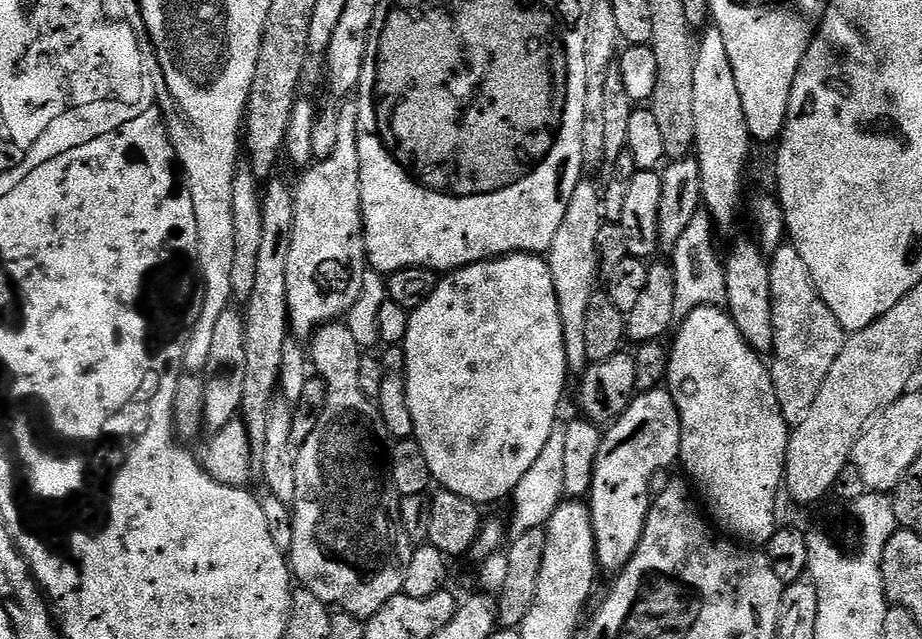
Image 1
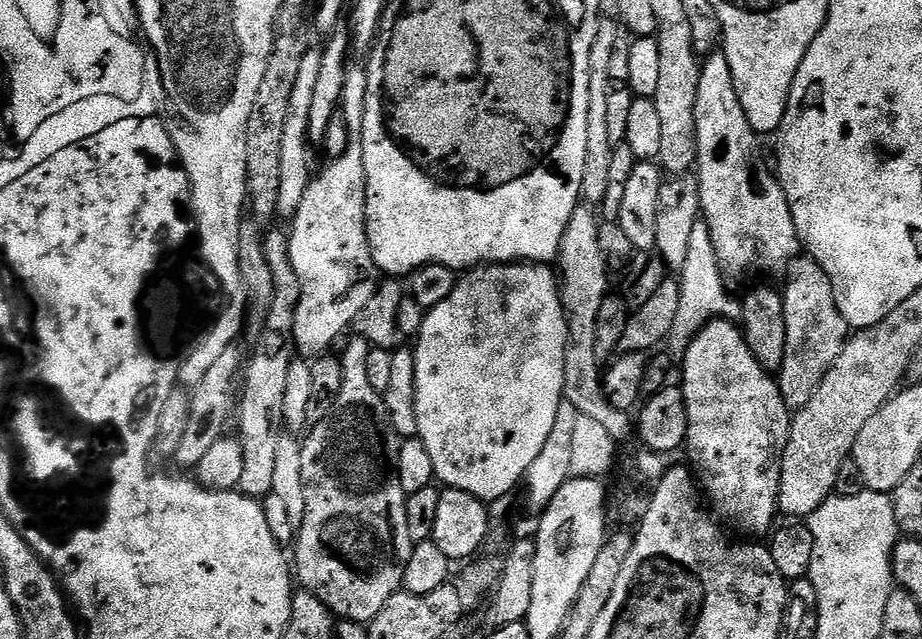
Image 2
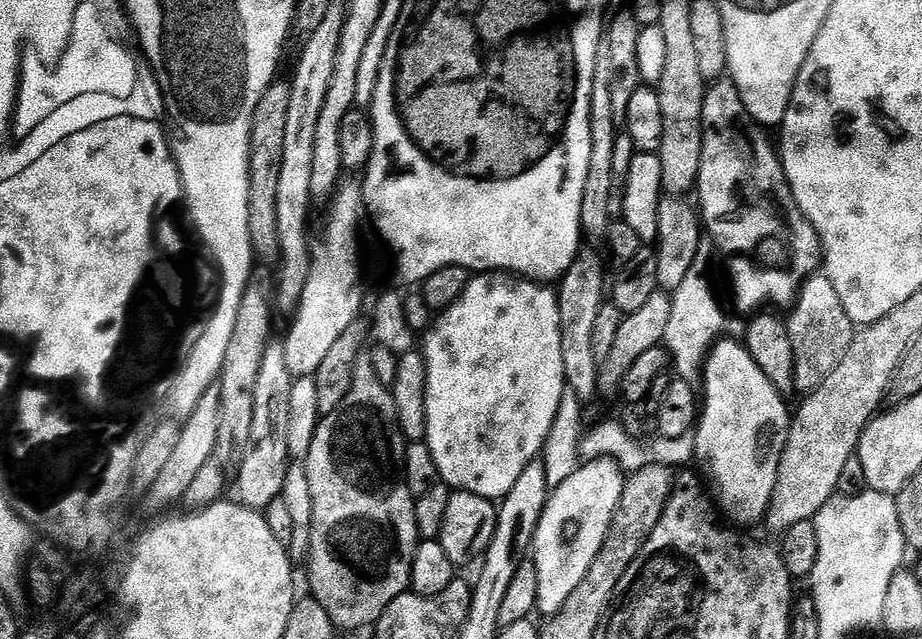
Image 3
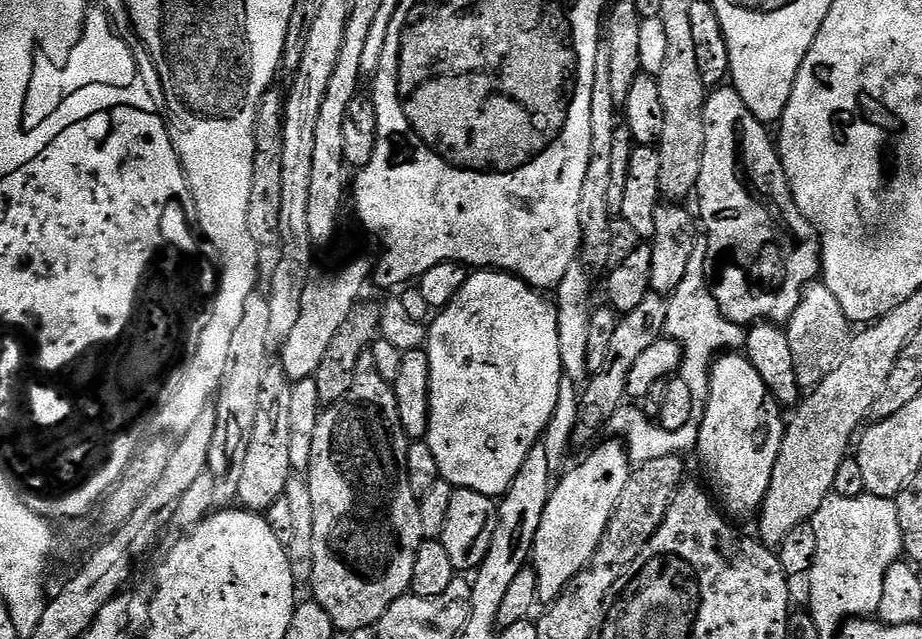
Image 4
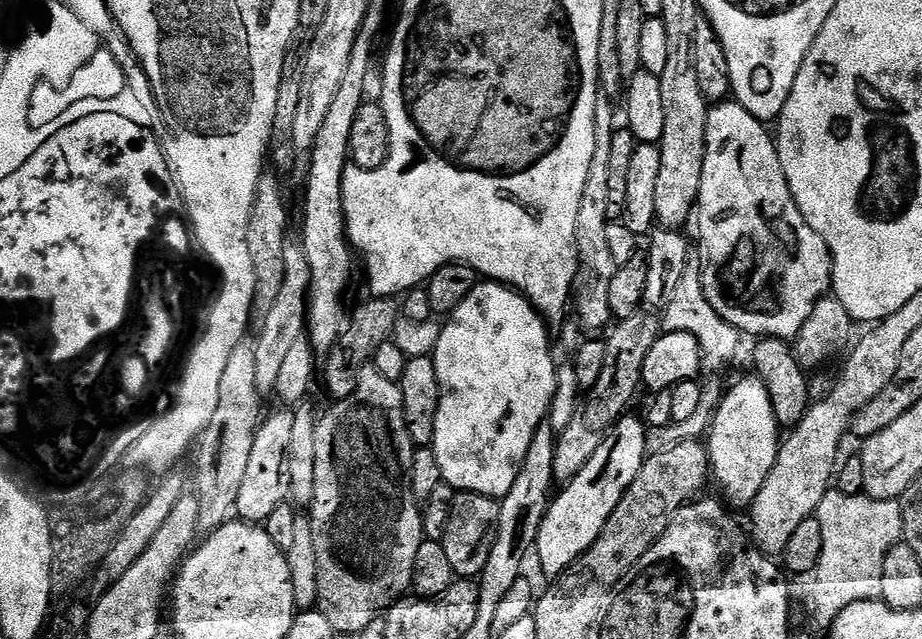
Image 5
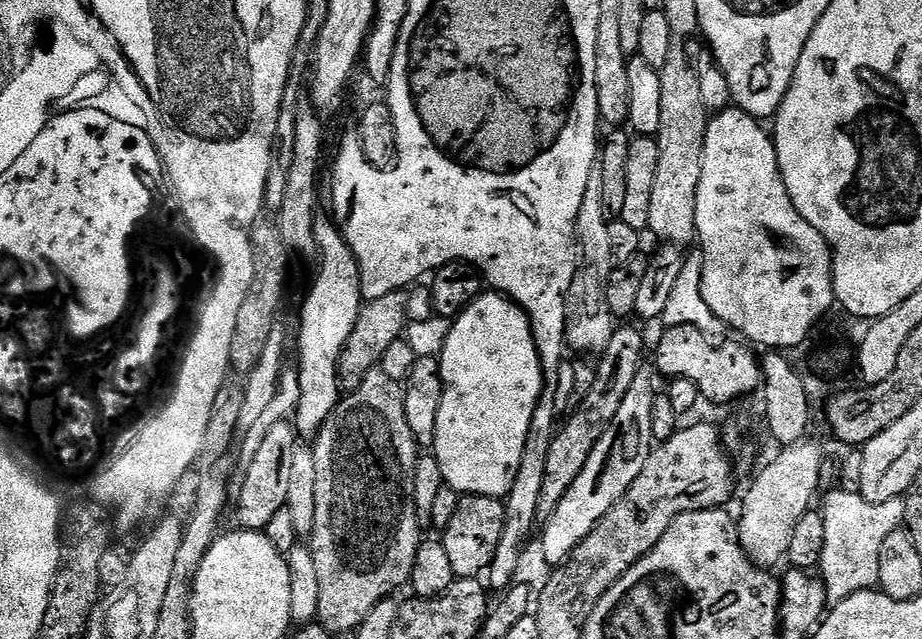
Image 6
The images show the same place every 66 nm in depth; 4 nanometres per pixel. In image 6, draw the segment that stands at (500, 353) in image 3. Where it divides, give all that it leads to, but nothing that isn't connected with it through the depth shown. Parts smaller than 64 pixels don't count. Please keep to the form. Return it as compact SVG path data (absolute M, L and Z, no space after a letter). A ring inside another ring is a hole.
M485 291L459 316L451 321L452 329L439 354L440 373L444 383L442 406L438 406L438 430L434 455L442 466L445 485L465 496L507 497L514 486L530 418L544 393L544 368L538 358L532 327L520 305L495 291Z

